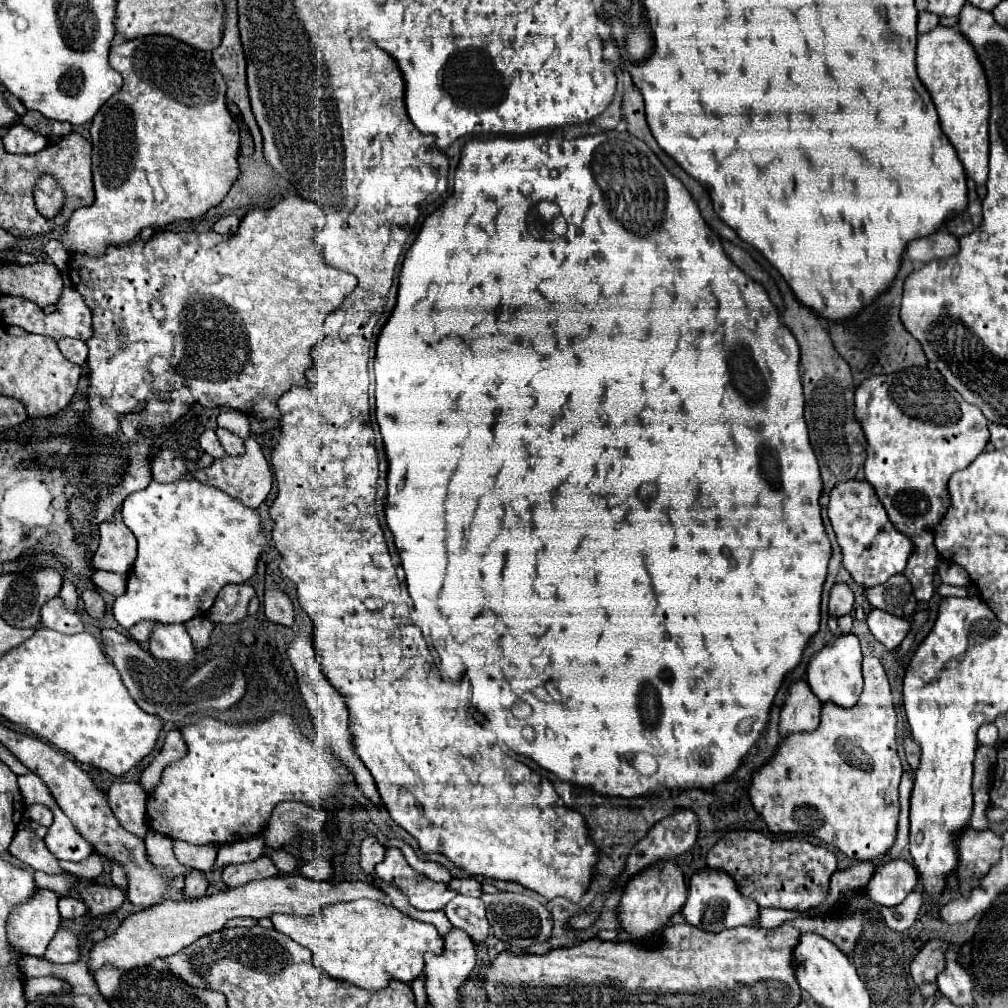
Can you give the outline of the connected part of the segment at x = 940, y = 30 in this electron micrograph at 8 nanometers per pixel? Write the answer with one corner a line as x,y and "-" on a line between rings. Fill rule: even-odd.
937,26
931,32
917,36
917,74
927,88
941,122
941,130
955,146
963,168
975,184
983,186
989,172
989,92
983,68
971,44
957,28

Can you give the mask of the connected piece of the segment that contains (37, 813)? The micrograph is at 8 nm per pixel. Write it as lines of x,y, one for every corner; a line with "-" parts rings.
33,804
33,806
29,806
29,818
43,826
51,826
53,812
45,804

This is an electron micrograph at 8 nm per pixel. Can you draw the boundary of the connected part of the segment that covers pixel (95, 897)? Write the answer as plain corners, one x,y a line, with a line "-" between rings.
91,884
87,888
81,886
79,892
81,892
83,902
87,904
91,916
99,916
99,914
111,912
111,910
117,910
125,900
125,890
121,890
117,886
107,888
107,886

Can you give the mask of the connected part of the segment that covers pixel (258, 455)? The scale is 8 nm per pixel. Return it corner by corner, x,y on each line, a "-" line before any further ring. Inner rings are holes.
225,410
221,412
221,426
223,428
229,428
231,432
239,434
245,442
245,452
241,456
225,456
225,458
217,458
213,460
213,464
209,464
207,468
201,468
197,470
193,476
199,480
199,482
207,482
207,484
215,484
217,488
225,490
227,494
243,500
243,504
251,506
251,508
257,508
265,498
267,494
271,492
271,484
273,484
273,472
261,452
261,446
255,442
253,434
247,430
247,418
245,414
237,412
237,410

